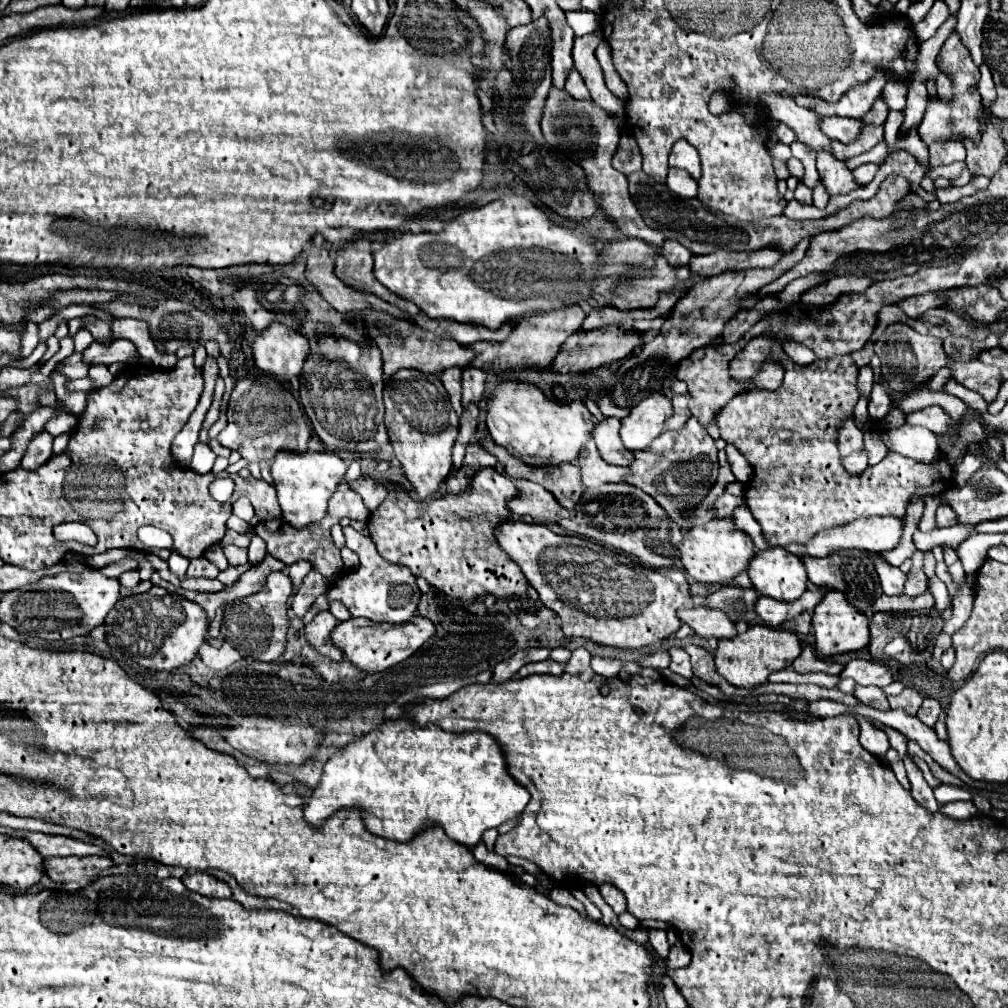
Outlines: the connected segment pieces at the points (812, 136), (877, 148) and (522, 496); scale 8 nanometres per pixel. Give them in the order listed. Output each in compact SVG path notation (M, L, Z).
M767 96L765 108L769 108L769 116L785 122L789 128L793 128L797 142L803 142L807 148L815 152L829 152L833 154L833 140L823 134L819 128L819 116L809 110L797 106L795 100L789 100L787 96Z
M883 141L875 145L869 151L862 153L861 155L858 155L856 157L850 158L846 166L847 168L849 168L849 170L852 171L861 164L874 163L877 165L881 165L885 161L887 155L887 145Z
M515 480L515 486L519 488L519 496L509 502L509 508L513 514L519 514L519 516L529 514L535 520L551 520L551 522L573 516L543 486L529 480Z

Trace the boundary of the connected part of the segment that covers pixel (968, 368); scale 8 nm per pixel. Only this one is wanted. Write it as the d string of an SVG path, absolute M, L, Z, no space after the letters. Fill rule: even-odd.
M979 360L953 362L951 374L953 374L955 382L959 382L961 386L981 394L987 404L991 404L997 398L999 388L1003 384L1003 378L997 378L995 368L987 366L987 364L979 362Z

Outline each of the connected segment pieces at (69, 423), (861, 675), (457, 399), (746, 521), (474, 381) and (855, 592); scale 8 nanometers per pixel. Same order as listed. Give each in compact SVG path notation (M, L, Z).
M61 414L61 416L55 416L53 420L47 422L47 432L53 434L53 436L59 436L59 434L71 434L77 426L77 416L73 414Z
M849 660L839 678L853 678L859 686L885 688L893 682L889 668L883 662L873 660Z
M449 368L441 372L441 382L445 386L445 390L449 392L451 398L451 406L455 408L455 412L461 416L463 414L463 404L461 404L461 368Z
M745 504L737 506L731 518L735 520L735 526L737 526L737 528L743 528L743 532L747 532L747 534L753 538L753 542L755 542L755 546L757 546L759 550L767 548L767 542L765 542L763 536L761 536L763 532L761 532L759 524L753 520L753 516L751 516L751 512L749 512L749 508L747 508Z
M463 368L463 404L465 408L469 404L479 406L485 392L485 380L487 374L477 368Z
M853 550L853 556L849 556L849 558L843 556L843 554L833 554L829 558L811 558L811 556L807 556L805 558L805 566L807 566L809 580L815 586L843 592L847 596L849 604L855 606L855 608L859 608L859 612L863 612L863 614L883 594L873 562L867 556L863 556L863 552L859 552L859 550Z

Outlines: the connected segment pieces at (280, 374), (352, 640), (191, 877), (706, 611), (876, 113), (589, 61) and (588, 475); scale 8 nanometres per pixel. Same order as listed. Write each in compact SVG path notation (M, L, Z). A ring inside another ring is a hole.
M271 324L253 342L253 354L257 352L257 368L277 376L281 382L289 382L301 374L301 368L309 356L309 342L299 332L283 324Z
M413 616L407 624L397 624L391 626L387 630L379 628L379 626L371 626L371 628L355 628L351 626L351 622L341 622L337 624L337 628L331 632L331 640L335 642L335 646L339 646L343 650L343 654L361 670L365 672L381 672L387 670L399 662L403 662L405 658L409 658L415 650L419 650L431 636L435 634L435 626L431 620L423 618L423 616Z
M205 872L185 874L183 876L183 884L187 884L187 888L191 892L199 892L203 896L211 896L211 898L231 898L231 888L227 886L227 882L217 880L215 876L209 876Z
M699 606L699 608L691 608L691 610L679 610L677 612L679 620L687 626L691 626L691 630L699 636L699 638L733 638L737 634L733 622L717 610Z
M877 102L873 106L873 110L871 110L871 114L867 118L863 118L863 122L867 122L867 124L883 124L885 116L887 116L887 106L881 104L881 102Z
M591 32L587 36L575 36L573 60L575 60L575 68L581 72L585 84L591 92L591 98L595 100L595 104L605 108L607 112L619 112L619 110L623 110L623 102L607 90L599 62L595 58L595 48L599 46L601 40L603 38L597 36L595 32Z
M589 440L579 454L577 466L583 474L583 484L587 488L599 488L603 484L627 484L627 476L631 474L629 468L621 466L611 466L603 462L603 458L597 452L597 446L593 440Z

